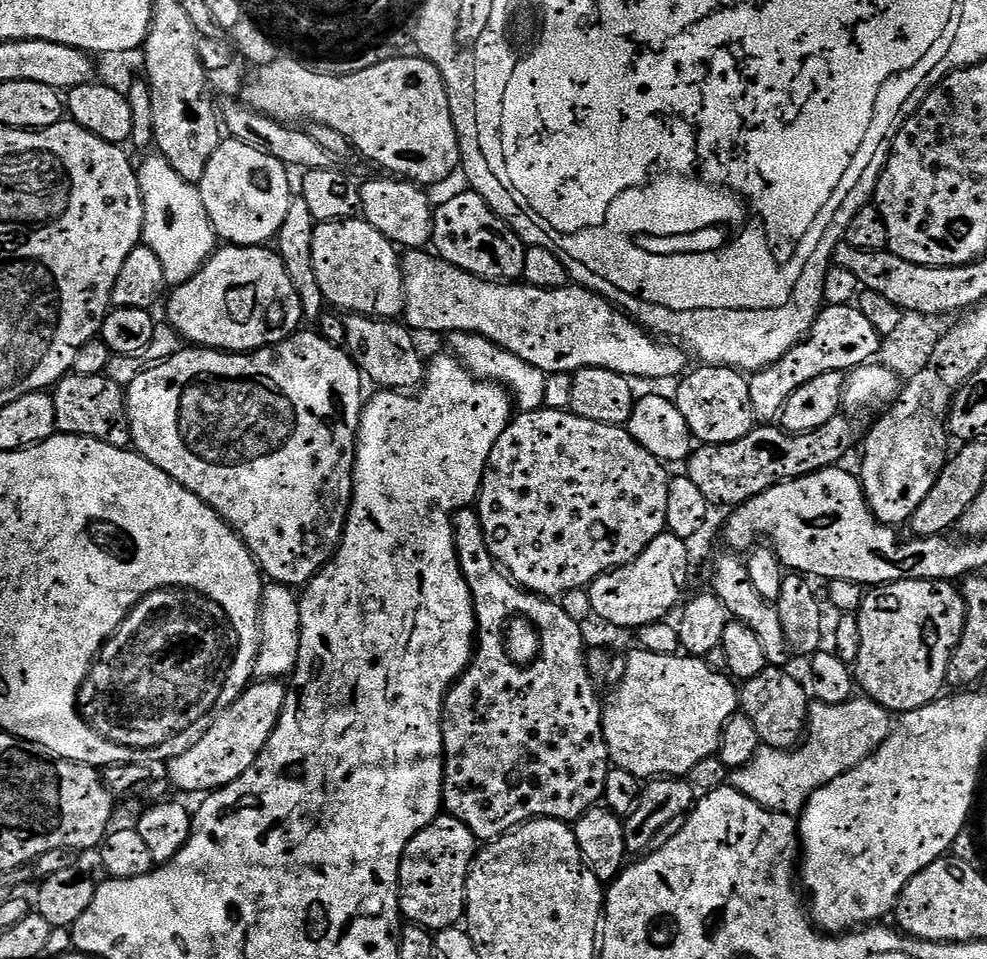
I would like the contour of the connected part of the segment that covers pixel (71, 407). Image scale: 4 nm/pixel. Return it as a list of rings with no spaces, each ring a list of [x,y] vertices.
[[[105,374],[76,375],[65,376],[51,393],[57,433],[65,436],[89,436],[95,440],[107,440],[117,446],[127,445],[130,440],[130,413],[125,389]]]

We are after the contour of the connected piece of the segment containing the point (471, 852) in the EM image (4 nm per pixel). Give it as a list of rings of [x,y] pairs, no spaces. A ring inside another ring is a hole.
[[[447,814],[436,817],[433,824],[423,828],[406,846],[400,863],[400,915],[405,921],[420,924],[433,933],[443,928],[457,927],[465,919],[468,898],[468,871],[476,858],[478,841],[476,835],[458,818]]]

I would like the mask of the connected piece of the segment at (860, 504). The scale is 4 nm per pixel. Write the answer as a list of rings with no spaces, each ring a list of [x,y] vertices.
[[[840,467],[817,468],[791,482],[781,482],[755,497],[750,507],[764,516],[764,528],[772,532],[771,543],[778,549],[785,569],[797,568],[800,571],[797,573],[812,578],[821,576],[824,582],[849,580],[861,586],[892,584],[892,576],[903,578],[908,568],[916,568],[916,560],[904,560],[896,552],[897,529],[876,519],[864,499],[859,475]]]

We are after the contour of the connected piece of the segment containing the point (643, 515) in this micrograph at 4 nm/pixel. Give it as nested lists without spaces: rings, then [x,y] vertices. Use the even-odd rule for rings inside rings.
[[[545,407],[541,408],[539,412],[526,412],[517,417],[516,421],[513,419],[500,433],[500,440],[497,441],[496,449],[492,451],[492,456],[488,460],[484,482],[480,486],[478,515],[492,555],[503,565],[507,575],[521,589],[543,598],[560,598],[563,592],[572,592],[575,588],[587,589],[593,580],[597,580],[604,573],[613,572],[616,568],[621,568],[623,564],[629,564],[631,560],[638,559],[646,550],[646,546],[650,546],[650,542],[654,542],[654,538],[665,535],[669,469],[661,461],[656,460],[654,454],[647,452],[628,432],[627,427],[590,422],[571,410],[559,412]]]

